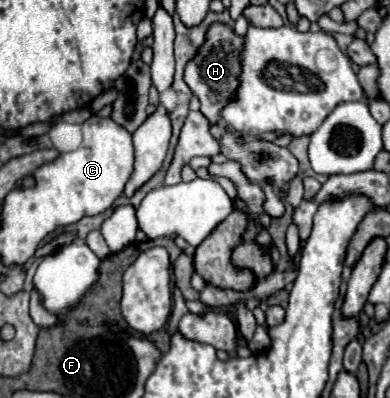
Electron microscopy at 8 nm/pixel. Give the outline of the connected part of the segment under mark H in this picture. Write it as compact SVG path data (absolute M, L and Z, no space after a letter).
M212 24L212 28L206 34L204 46L198 50L196 58L186 64L184 70L184 80L192 88L192 92L200 98L202 106L200 112L210 120L210 122L222 122L220 120L220 110L224 104L230 100L232 92L238 86L238 74L240 74L240 50L242 50L242 38L232 32L232 26L222 26L222 24Z

